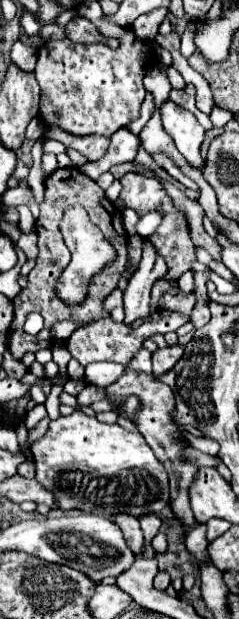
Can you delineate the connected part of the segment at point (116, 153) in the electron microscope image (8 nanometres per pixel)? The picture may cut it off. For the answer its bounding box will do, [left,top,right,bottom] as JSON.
[80,129,140,181]

